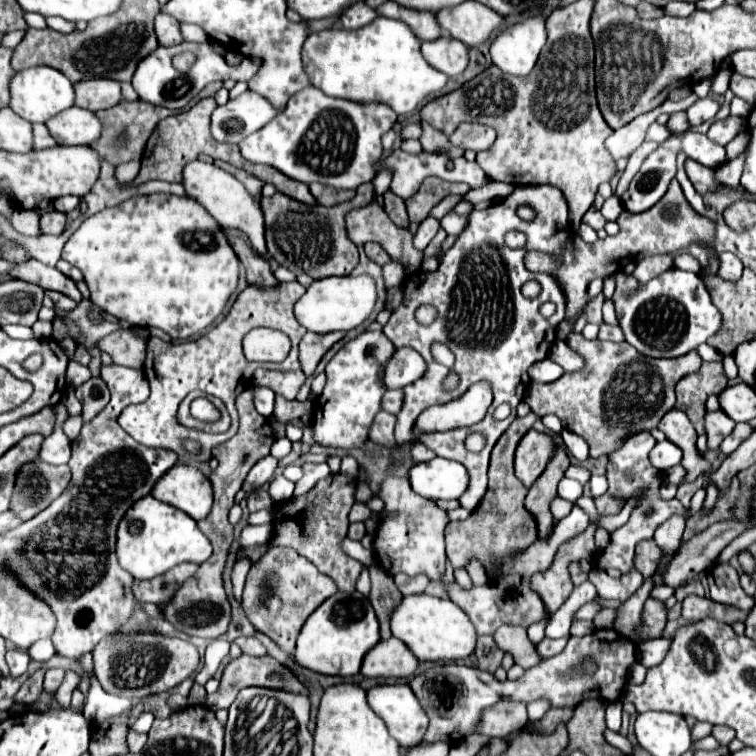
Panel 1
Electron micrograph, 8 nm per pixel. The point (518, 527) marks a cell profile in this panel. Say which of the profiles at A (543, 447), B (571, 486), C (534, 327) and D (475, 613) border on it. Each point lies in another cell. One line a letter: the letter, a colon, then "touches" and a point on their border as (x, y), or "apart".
A: touches (513, 460)
B: apart
C: touches (489, 462)
D: touches (507, 558)

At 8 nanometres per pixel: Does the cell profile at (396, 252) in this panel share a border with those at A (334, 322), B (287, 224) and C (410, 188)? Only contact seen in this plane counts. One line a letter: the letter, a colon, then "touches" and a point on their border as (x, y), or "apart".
A: apart
B: touches (345, 223)
C: apart

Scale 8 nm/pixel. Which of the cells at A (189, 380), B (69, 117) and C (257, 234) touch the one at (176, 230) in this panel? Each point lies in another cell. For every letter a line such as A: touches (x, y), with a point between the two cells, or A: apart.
A: touches (197, 335)
B: apart
C: touches (207, 211)

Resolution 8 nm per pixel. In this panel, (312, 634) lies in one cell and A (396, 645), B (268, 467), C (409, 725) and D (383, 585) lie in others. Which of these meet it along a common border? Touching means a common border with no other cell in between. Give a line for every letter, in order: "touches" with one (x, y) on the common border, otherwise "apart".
A: touches (365, 656)
B: apart
C: apart
D: touches (376, 616)

